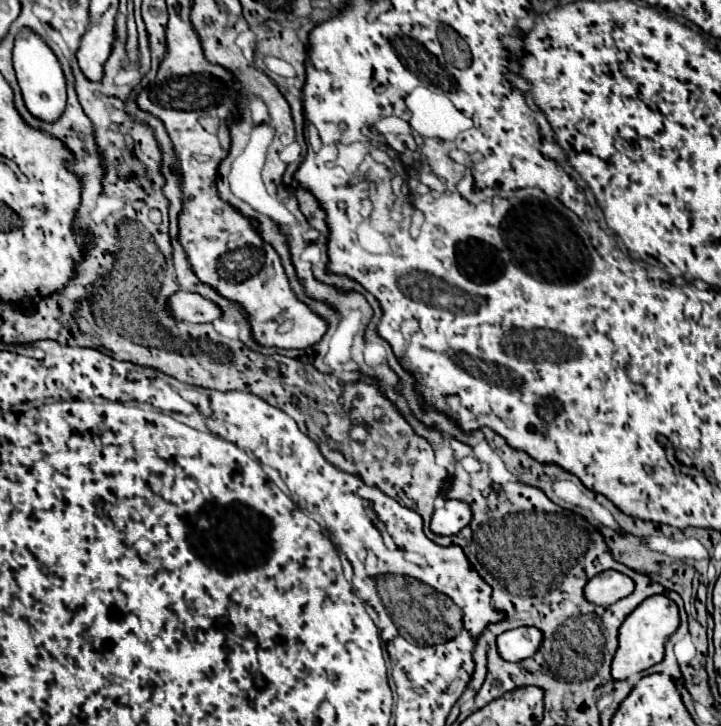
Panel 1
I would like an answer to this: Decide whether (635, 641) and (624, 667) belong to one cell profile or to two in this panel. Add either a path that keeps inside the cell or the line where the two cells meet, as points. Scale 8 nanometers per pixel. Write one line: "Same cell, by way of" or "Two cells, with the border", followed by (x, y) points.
Same cell, by way of (632, 657)

